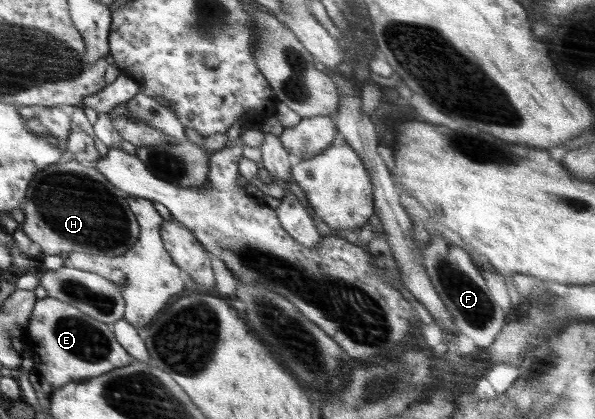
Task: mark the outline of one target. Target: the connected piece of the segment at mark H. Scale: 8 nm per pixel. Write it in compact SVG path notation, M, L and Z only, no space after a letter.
M80 161L62 162L44 169L34 177L29 189L29 199L24 207L26 222L20 227L38 241L46 254L60 255L67 251L80 253L106 253L108 257L118 257L134 247L140 236L140 225L136 214L128 209L126 195L121 194L117 187L105 178L101 171L92 167L84 167Z

